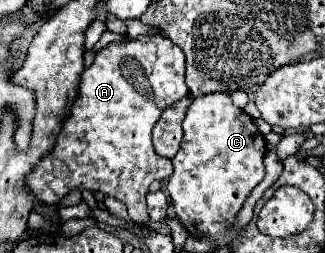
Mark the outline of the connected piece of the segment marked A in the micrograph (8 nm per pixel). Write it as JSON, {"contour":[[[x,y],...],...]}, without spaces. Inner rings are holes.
{"contour":[[[153,34],[149,38],[127,38],[121,44],[109,44],[99,50],[95,62],[81,74],[79,96],[75,98],[69,118],[63,122],[61,138],[57,138],[51,152],[47,152],[35,170],[27,174],[25,184],[37,200],[47,204],[61,202],[73,190],[101,192],[121,200],[127,206],[129,218],[135,222],[149,222],[145,196],[153,180],[165,180],[171,174],[171,160],[159,156],[151,144],[151,130],[161,118],[161,112],[187,94],[185,88],[185,56],[177,44]]]}

